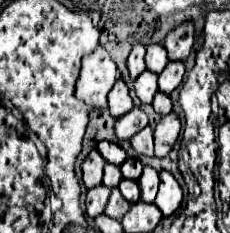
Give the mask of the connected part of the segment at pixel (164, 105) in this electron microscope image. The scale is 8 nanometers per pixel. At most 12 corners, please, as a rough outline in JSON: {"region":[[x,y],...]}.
{"region":[[156,92],[152,106],[158,114],[172,112],[166,92]]}

